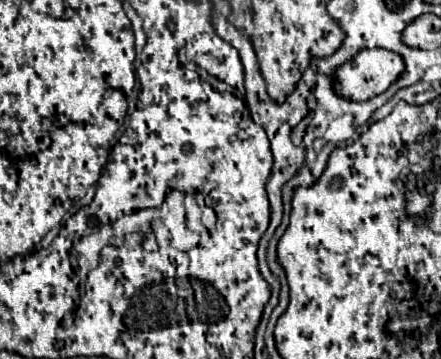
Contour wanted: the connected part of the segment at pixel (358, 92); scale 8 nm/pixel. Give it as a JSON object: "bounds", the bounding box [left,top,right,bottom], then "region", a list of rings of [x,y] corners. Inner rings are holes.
{"bounds":[333,48,405,102],"region":[[[375,48],[375,50],[361,50],[357,52],[349,62],[337,66],[335,70],[335,80],[333,80],[333,90],[337,96],[349,100],[349,102],[363,102],[369,100],[381,92],[385,92],[393,80],[397,80],[397,76],[401,76],[401,68],[405,68],[401,56],[397,56],[395,52],[383,50],[383,48]]]}

